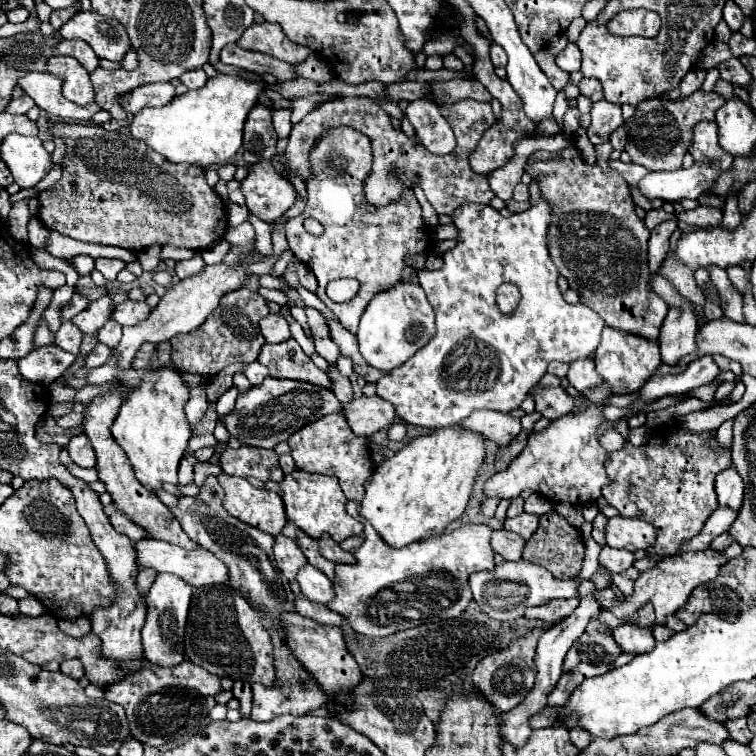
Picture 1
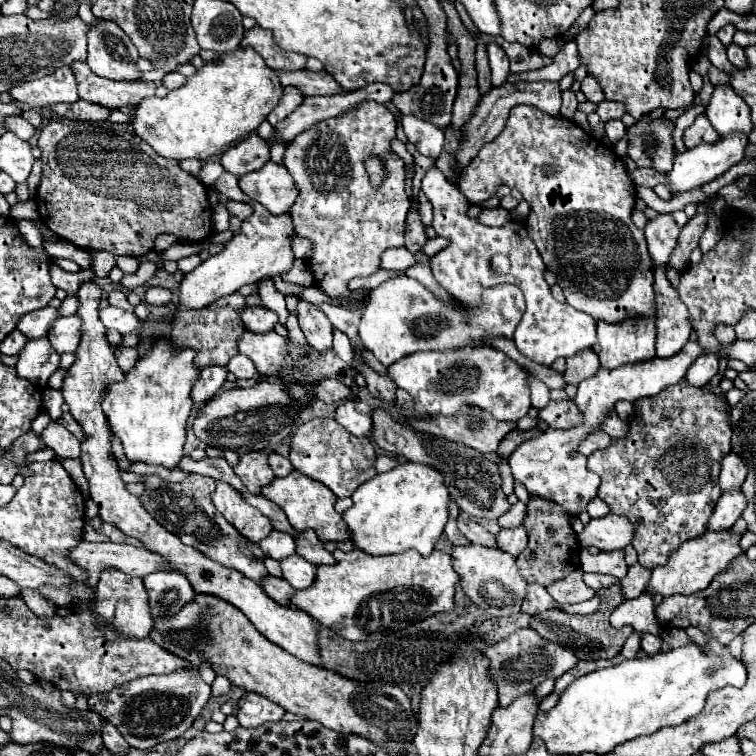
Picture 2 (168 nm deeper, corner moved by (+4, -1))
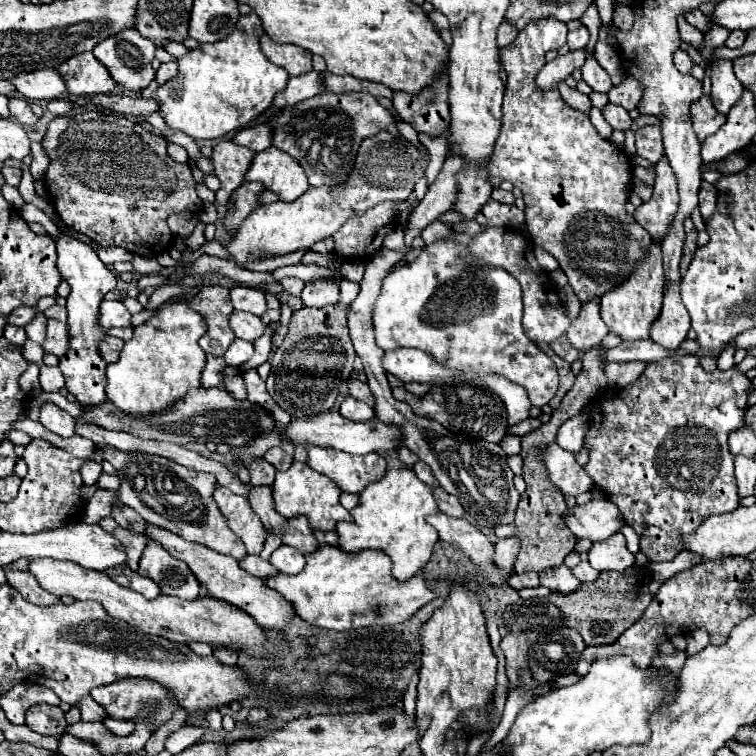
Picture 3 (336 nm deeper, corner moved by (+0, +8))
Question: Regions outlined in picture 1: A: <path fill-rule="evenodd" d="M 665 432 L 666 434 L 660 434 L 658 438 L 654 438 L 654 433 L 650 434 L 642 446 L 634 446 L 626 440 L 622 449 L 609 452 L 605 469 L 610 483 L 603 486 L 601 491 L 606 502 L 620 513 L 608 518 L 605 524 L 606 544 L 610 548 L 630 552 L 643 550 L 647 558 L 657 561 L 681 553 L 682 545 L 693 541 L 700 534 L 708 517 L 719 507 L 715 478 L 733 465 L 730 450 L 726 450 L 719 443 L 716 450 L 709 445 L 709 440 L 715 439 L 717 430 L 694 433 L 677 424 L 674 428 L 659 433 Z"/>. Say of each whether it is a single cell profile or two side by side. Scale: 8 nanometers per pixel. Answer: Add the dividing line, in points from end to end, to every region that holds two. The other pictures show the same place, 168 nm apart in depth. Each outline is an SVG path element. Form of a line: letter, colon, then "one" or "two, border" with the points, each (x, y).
A: two, border (619, 514), (629, 517), (640, 517), (654, 528), (654, 541), (644, 550)

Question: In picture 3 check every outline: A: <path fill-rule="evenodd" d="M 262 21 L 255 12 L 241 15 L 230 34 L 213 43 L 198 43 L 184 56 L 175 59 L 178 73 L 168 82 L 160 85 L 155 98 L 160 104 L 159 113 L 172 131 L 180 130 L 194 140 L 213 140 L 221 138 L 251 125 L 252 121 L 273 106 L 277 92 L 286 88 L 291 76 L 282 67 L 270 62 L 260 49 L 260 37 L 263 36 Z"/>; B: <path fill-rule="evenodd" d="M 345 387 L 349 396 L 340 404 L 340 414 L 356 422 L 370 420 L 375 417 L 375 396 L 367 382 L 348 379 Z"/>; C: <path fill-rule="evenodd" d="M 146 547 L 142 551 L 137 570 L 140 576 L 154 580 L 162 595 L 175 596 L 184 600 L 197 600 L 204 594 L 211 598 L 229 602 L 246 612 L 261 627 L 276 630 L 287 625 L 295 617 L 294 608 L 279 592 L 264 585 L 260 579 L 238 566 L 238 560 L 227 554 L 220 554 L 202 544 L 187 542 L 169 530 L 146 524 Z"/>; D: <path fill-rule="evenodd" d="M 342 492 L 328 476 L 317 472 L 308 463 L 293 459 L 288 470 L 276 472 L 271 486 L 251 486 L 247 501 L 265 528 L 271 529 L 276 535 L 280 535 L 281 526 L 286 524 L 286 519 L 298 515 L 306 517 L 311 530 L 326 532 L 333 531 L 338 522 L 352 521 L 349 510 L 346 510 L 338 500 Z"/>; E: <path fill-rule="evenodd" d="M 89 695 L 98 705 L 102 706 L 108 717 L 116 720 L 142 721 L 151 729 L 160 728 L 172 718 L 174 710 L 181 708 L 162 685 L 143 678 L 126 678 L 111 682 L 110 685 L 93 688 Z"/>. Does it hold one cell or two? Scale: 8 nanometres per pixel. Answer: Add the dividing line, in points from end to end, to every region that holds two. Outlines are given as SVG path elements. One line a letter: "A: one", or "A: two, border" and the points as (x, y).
A: one
B: two, border (350, 395), (364, 401), (374, 409)
C: two, border (147, 538), (155, 539), (169, 553), (183, 561), (203, 591)
D: two, border (271, 486), (274, 508), (283, 517), (287, 518)
E: one

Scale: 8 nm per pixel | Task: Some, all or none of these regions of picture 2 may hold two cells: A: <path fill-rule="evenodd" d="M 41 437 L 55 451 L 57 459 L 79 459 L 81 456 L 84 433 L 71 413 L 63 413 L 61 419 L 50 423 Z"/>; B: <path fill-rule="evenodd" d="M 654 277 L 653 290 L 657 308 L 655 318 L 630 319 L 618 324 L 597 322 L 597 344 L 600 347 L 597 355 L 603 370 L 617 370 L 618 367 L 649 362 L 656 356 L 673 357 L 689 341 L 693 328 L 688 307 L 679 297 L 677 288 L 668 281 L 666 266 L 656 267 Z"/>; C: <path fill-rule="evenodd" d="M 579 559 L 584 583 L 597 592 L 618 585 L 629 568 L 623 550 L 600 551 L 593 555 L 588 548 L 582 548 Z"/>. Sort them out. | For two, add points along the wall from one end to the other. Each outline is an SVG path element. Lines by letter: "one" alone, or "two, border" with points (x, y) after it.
A: two, border (55, 422), (69, 430), (80, 441)
B: two, border (655, 318), (656, 335), (654, 348), (656, 355)
C: two, border (583, 572), (591, 571), (612, 574), (619, 580)

